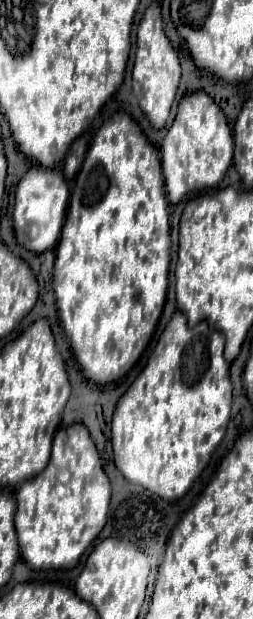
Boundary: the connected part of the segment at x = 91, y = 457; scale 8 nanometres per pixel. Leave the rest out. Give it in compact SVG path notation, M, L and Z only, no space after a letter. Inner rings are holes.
M74 423L68 427L60 427L52 441L52 455L48 461L48 467L32 477L20 483L16 491L18 511L16 511L16 533L20 543L20 553L26 559L26 563L40 571L40 569L58 569L58 567L74 567L84 551L90 547L90 543L98 537L98 533L104 529L108 519L108 507L110 507L110 481L102 469L102 459L96 451L96 445L82 423Z

